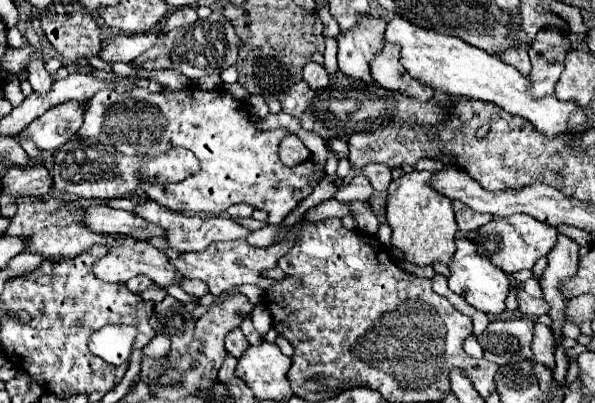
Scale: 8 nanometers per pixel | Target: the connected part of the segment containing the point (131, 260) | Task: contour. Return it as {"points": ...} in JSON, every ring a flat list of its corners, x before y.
{"points":[[114,234,114,238,124,238,124,244,112,248,100,262,94,264,94,274,100,280,106,280,106,282,126,282,126,280,134,278,136,274,144,274,144,276,152,278,152,282,160,284,160,286,180,284,184,280,184,276,176,274,176,268,170,264,168,256,162,250,154,248,152,244,148,244,146,240,136,240,136,238,120,236,120,234]]}

